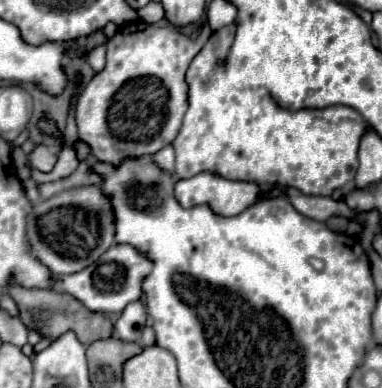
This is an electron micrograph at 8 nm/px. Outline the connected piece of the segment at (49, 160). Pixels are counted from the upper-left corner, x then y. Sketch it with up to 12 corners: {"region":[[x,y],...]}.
{"region":[[37,144],[29,154],[31,168],[49,172],[57,162],[57,152]]}

